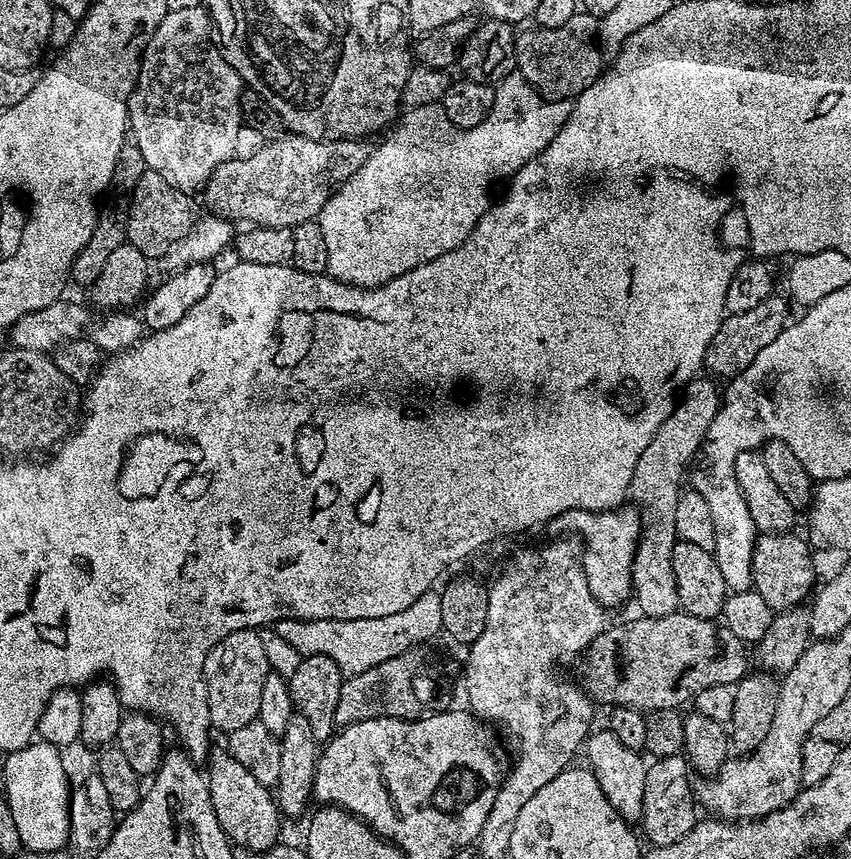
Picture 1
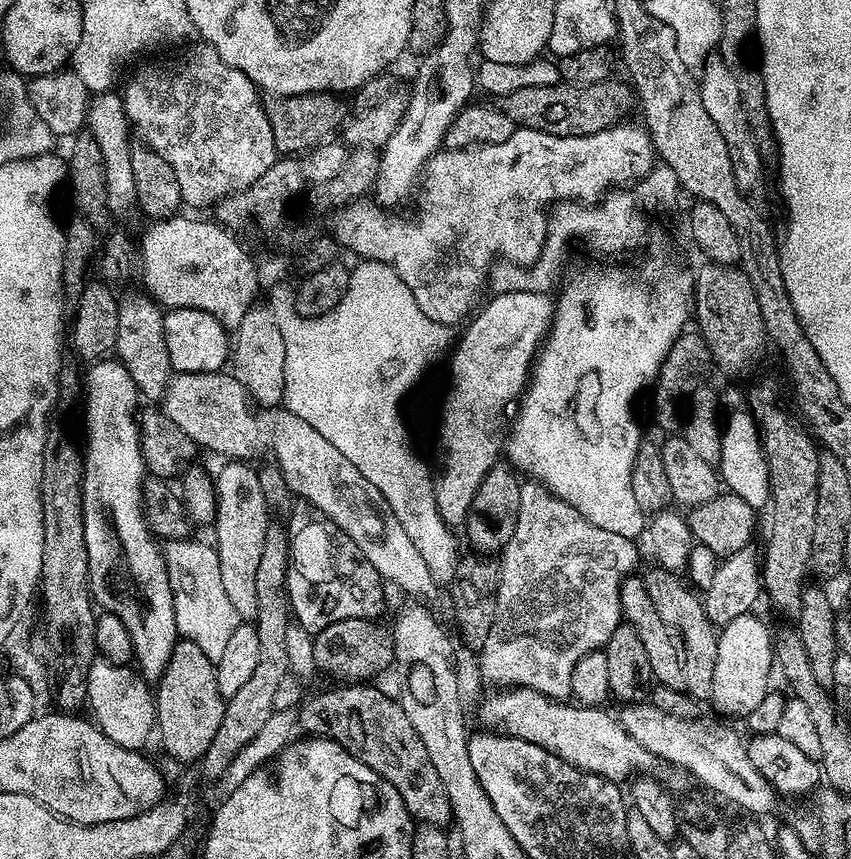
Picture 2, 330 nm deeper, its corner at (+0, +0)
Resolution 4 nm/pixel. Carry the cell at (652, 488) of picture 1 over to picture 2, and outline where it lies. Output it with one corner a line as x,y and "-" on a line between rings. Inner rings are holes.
653,567
653,572
643,573
642,579
650,594
650,602
654,602
654,610
658,610
658,618
673,629
682,645
682,663
684,666
684,688
693,701
707,701
711,694
711,678
715,662
717,633
704,613
704,605
699,599
692,597
680,585
679,575
665,572
663,568

